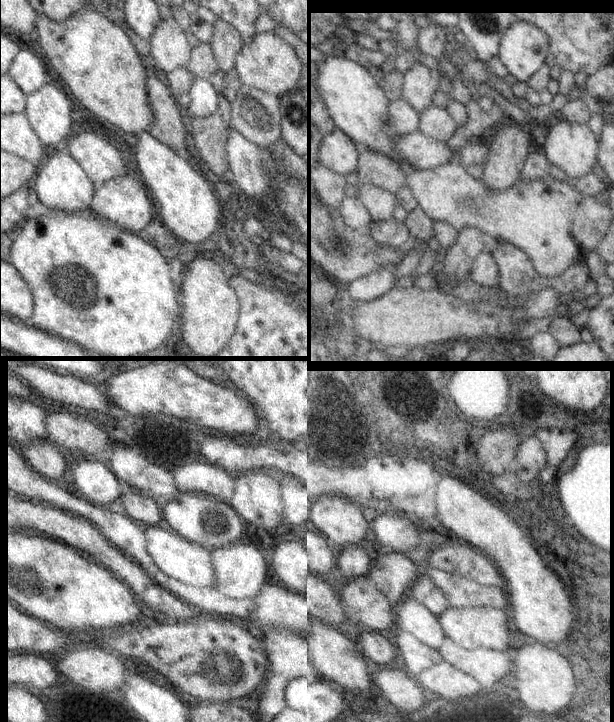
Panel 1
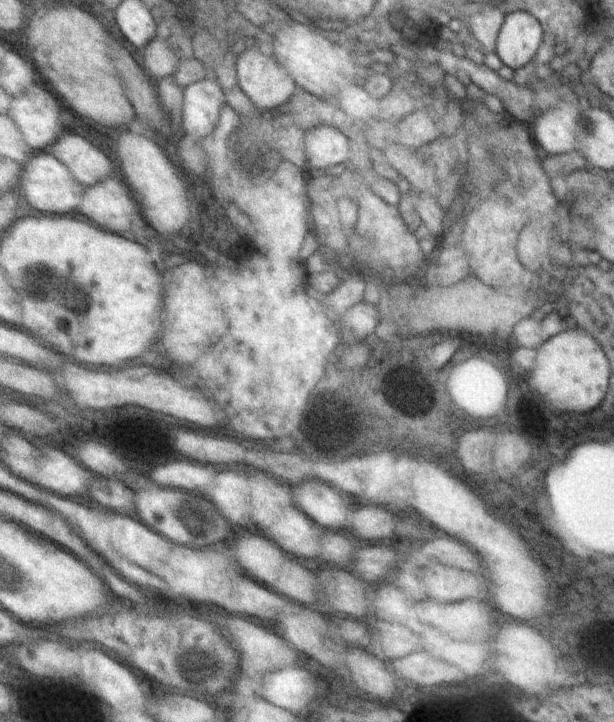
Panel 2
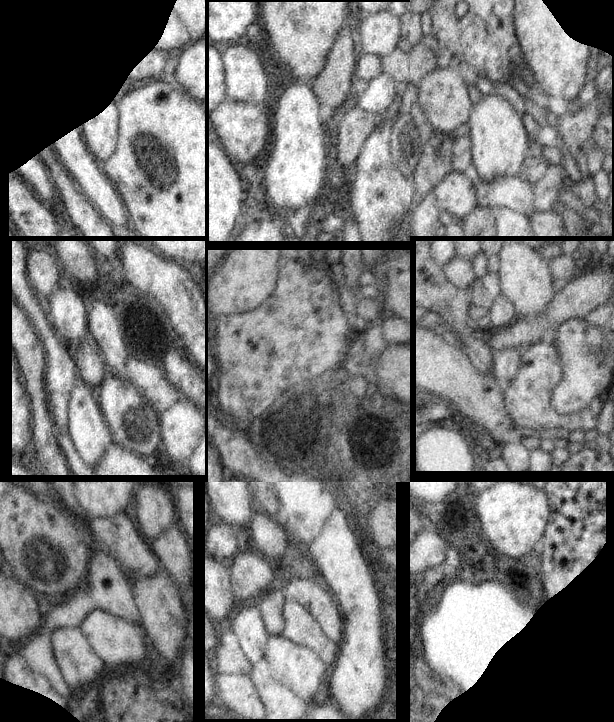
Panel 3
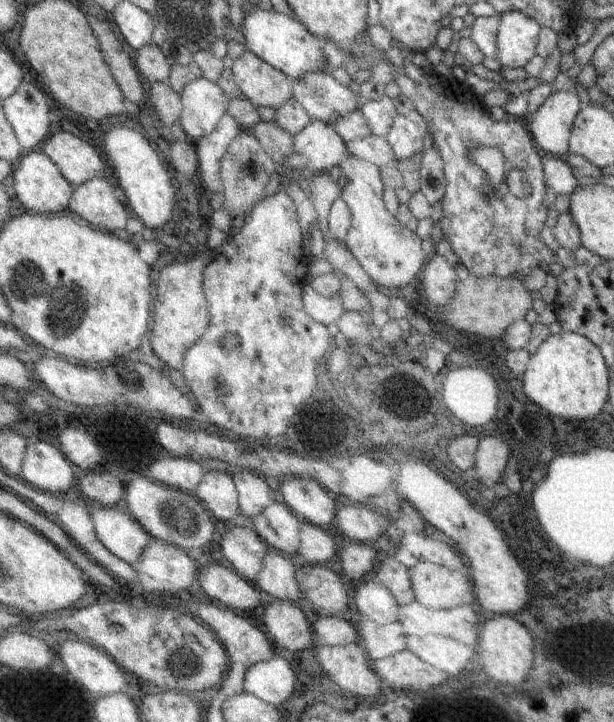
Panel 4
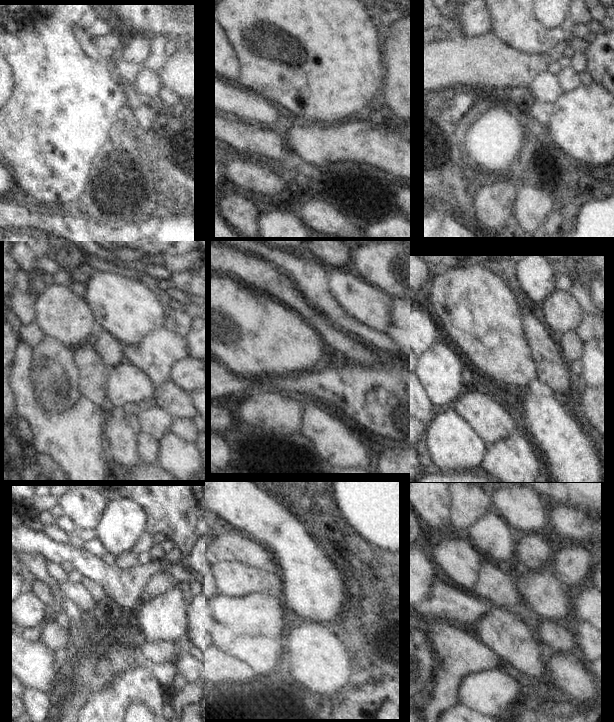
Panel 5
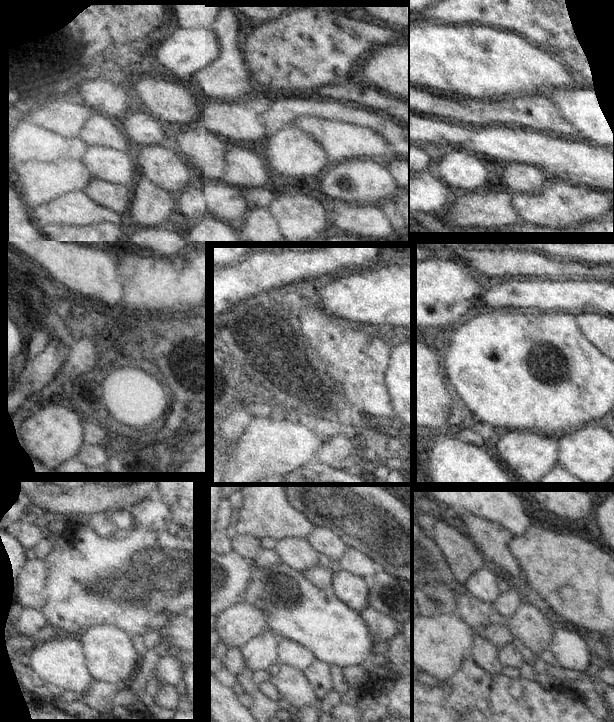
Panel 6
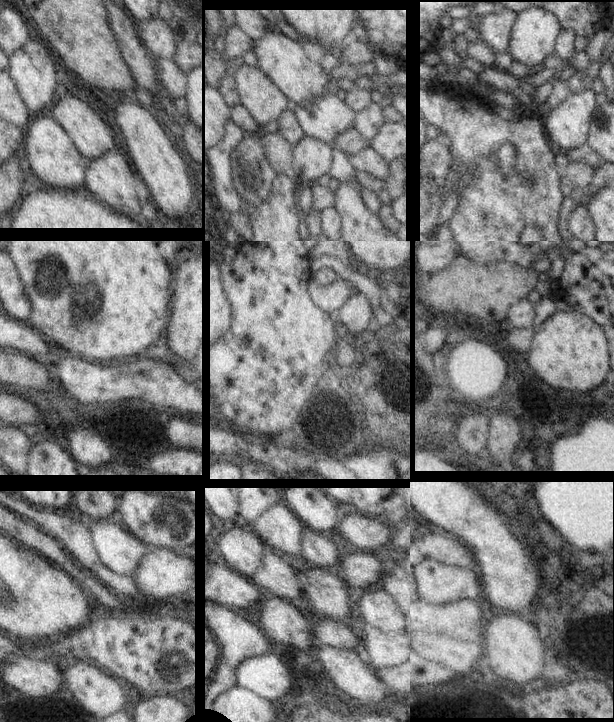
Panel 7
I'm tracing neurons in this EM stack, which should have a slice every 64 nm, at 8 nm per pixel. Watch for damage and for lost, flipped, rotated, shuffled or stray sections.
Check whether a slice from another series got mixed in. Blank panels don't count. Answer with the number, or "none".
none

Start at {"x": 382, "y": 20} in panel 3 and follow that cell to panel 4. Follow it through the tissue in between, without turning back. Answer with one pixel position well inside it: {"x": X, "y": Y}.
{"x": 148, "y": 61}

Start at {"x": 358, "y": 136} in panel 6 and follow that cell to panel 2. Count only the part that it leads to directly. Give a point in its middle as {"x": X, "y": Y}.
{"x": 144, "y": 548}

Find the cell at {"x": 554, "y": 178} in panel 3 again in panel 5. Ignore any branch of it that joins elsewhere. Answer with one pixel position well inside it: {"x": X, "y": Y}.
{"x": 200, "y": 340}

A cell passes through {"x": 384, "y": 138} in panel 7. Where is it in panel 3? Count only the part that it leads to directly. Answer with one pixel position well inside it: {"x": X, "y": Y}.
{"x": 547, "y": 227}

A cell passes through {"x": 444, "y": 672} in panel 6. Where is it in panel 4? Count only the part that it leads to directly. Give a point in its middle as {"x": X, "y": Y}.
{"x": 263, "y": 86}

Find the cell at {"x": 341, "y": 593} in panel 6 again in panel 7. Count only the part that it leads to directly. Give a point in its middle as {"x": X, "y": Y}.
{"x": 310, "y": 159}

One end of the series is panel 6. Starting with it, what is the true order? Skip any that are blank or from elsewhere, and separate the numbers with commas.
6, 1, 3, 5, 2, 7, 4

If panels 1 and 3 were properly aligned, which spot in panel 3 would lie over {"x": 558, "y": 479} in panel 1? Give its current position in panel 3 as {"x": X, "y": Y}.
{"x": 447, "y": 590}

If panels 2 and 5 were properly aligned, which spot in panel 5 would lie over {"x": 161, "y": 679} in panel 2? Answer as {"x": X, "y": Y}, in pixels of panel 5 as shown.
{"x": 371, "y": 430}

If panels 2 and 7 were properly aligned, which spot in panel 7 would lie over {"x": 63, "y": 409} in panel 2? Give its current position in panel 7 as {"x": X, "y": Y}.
{"x": 66, "y": 404}

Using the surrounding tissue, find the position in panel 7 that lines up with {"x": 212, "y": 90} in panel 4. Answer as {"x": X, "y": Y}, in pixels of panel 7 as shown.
{"x": 215, "y": 100}

